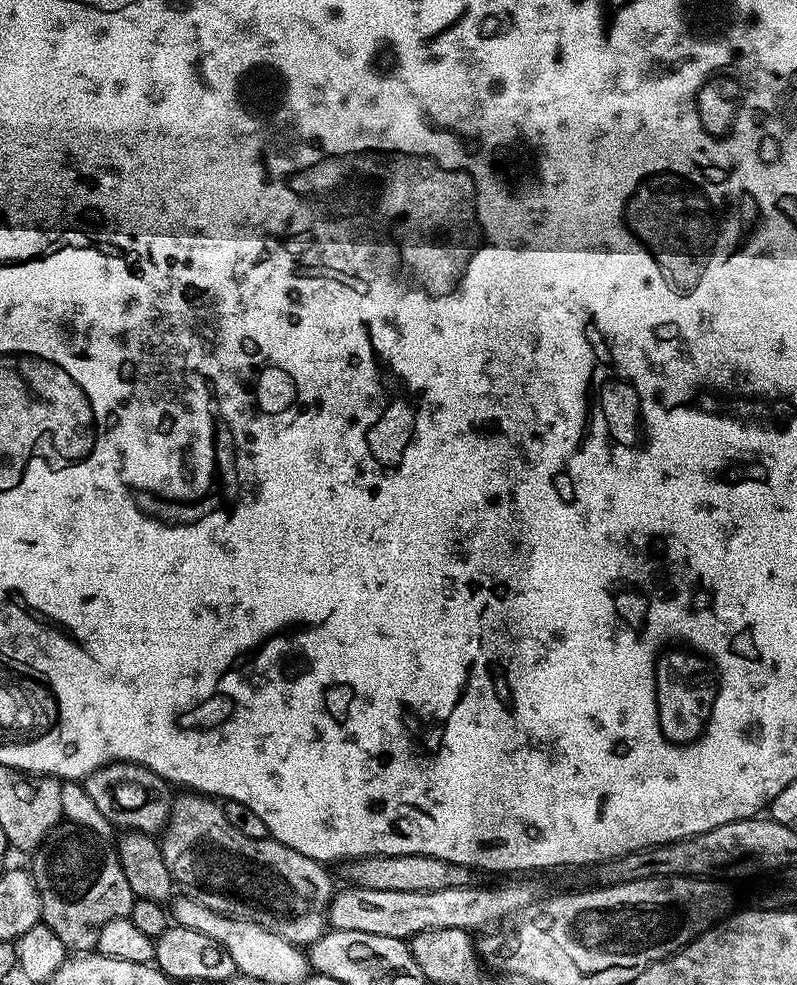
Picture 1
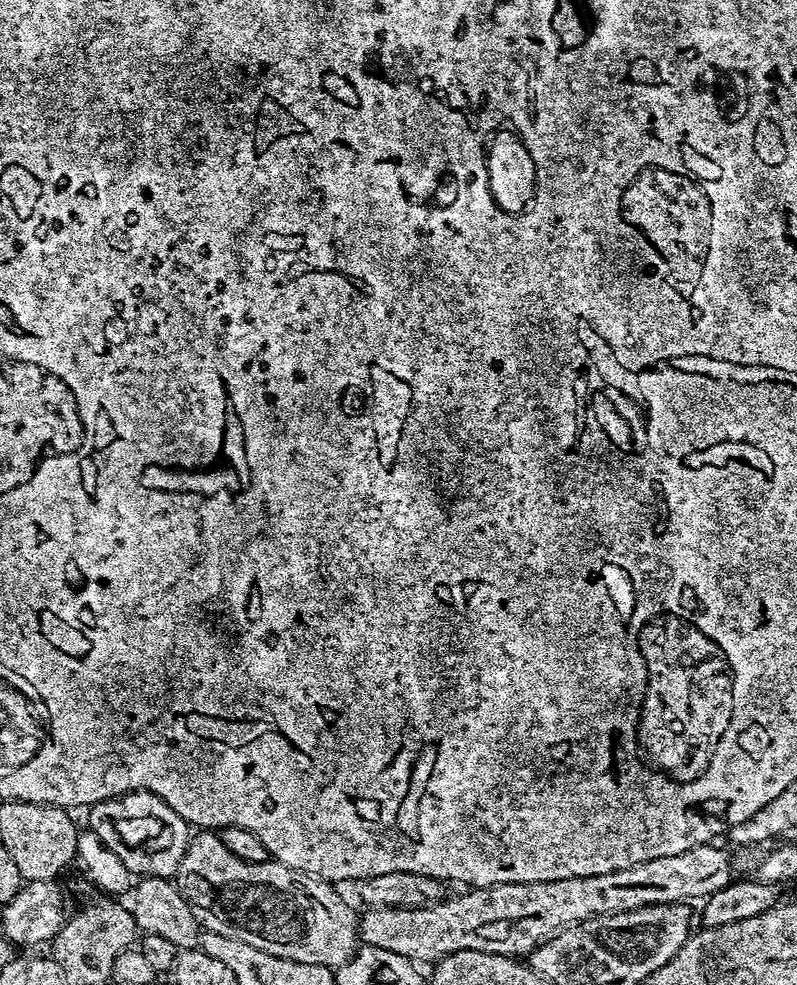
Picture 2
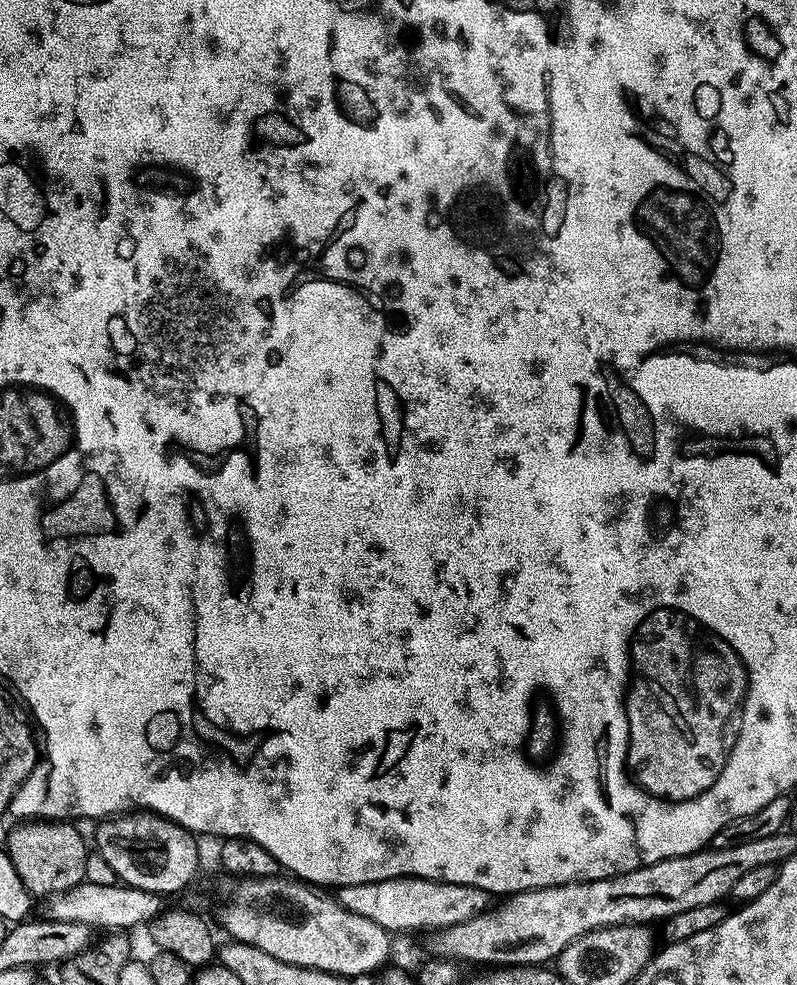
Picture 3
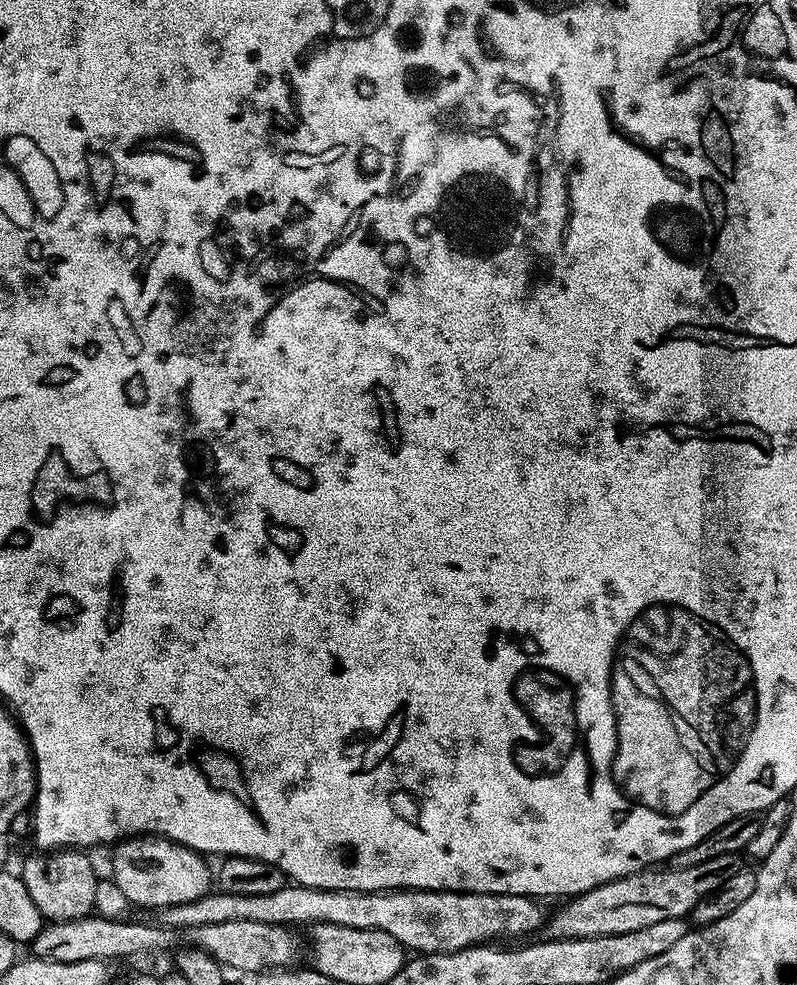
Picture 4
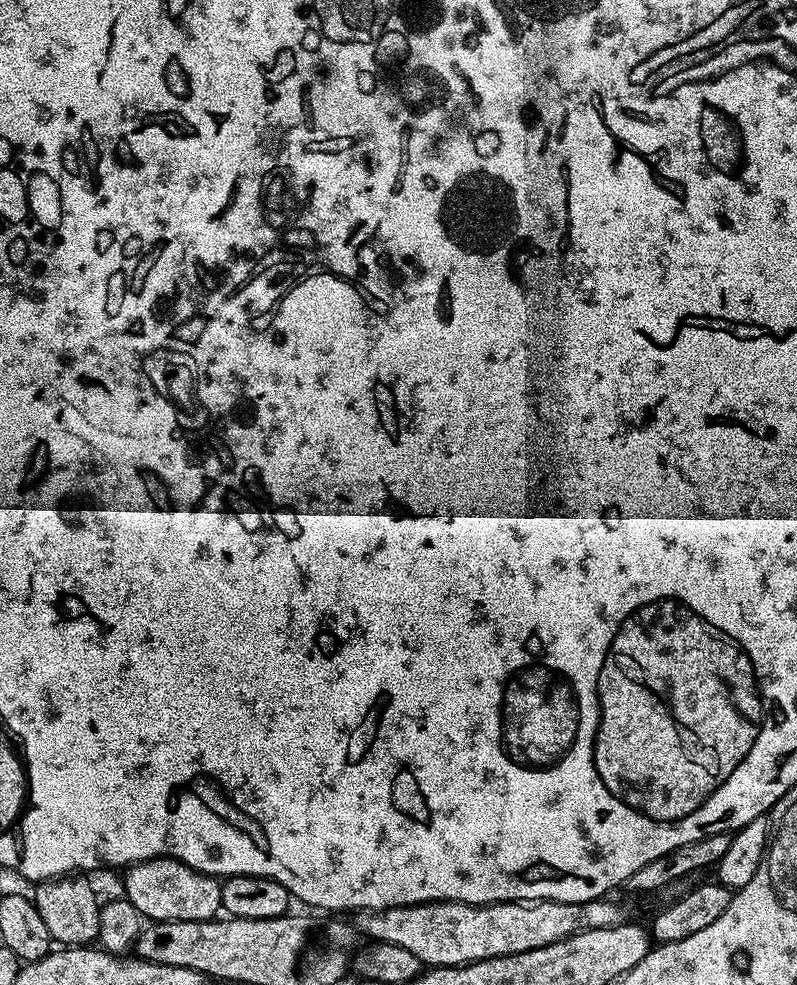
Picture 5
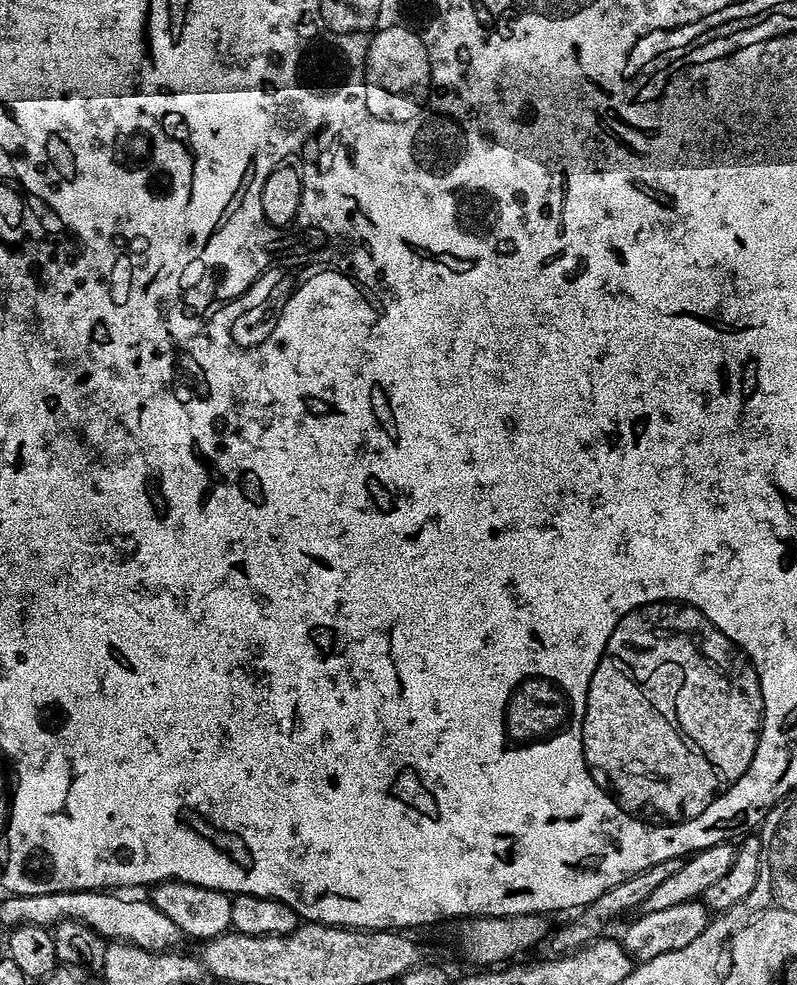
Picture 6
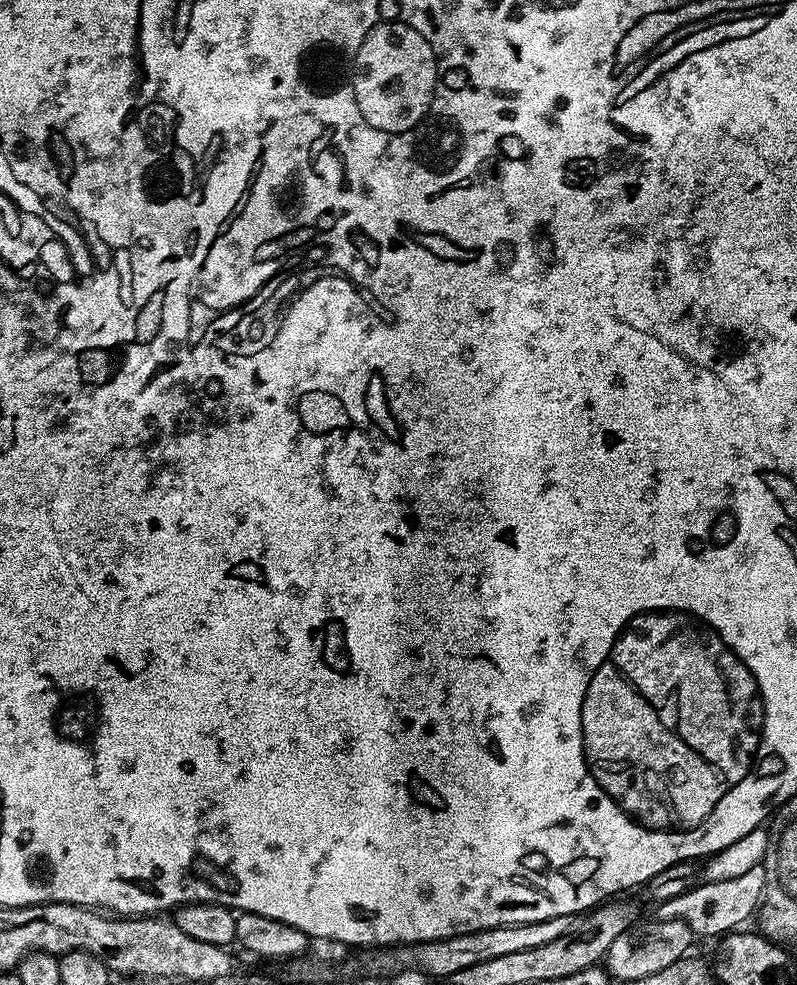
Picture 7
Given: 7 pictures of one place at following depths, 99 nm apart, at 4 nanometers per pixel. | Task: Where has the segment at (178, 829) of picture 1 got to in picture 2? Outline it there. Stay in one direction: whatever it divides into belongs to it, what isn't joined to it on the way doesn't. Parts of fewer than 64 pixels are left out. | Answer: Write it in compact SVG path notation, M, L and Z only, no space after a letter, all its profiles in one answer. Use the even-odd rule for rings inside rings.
M200 830L195 833L188 841L188 849L182 858L176 875L174 883L179 888L180 893L185 900L197 910L203 908L213 908L216 912L225 912L233 924L216 924L214 931L218 934L226 934L230 938L238 938L242 942L246 942L250 946L258 946L258 950L266 950L266 954L277 956L278 958L286 958L294 962L306 962L307 964L317 964L318 966L326 966L330 969L337 969L341 964L352 956L353 952L358 947L358 912L355 912L338 893L335 892L333 885L327 880L321 880L319 876L311 876L309 872L299 872L290 866L286 866L282 862L278 862L274 858L269 858L266 862L252 862L243 860L238 854L232 854L230 850L226 850L226 846L222 846L219 835L212 830Z

